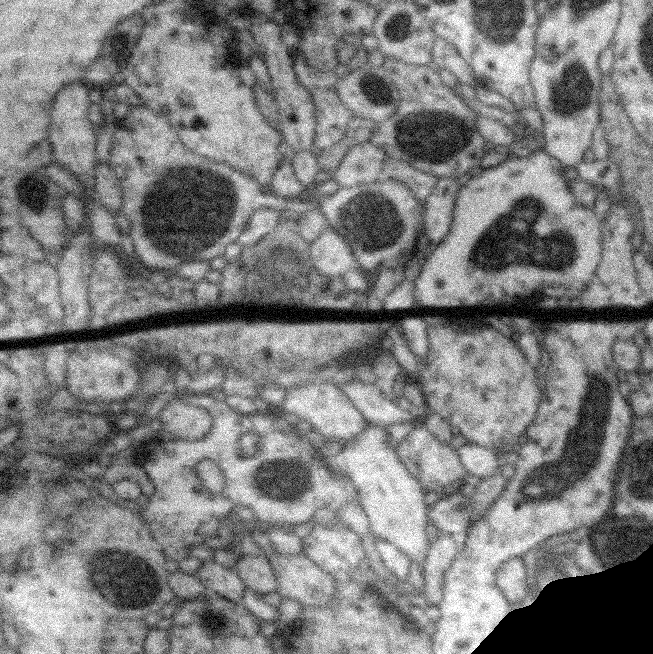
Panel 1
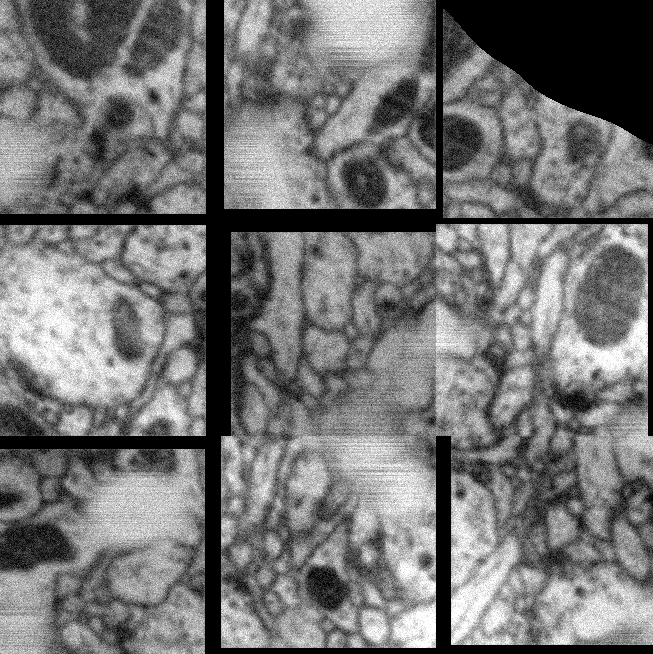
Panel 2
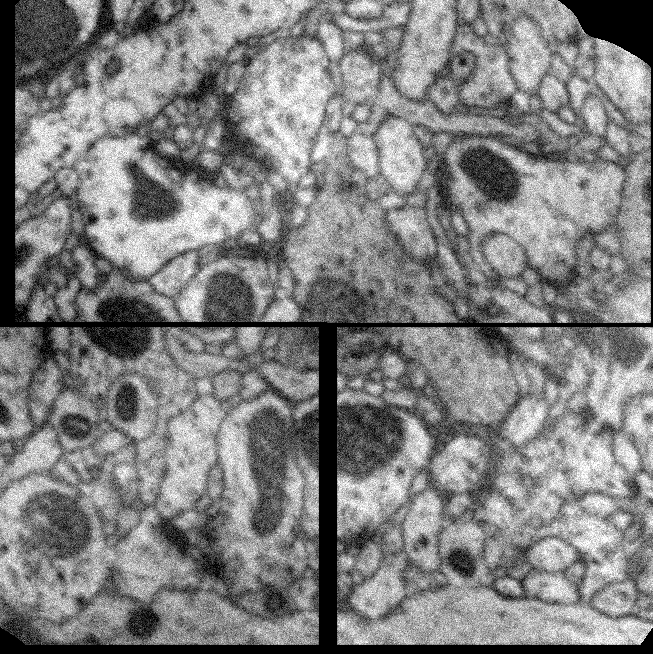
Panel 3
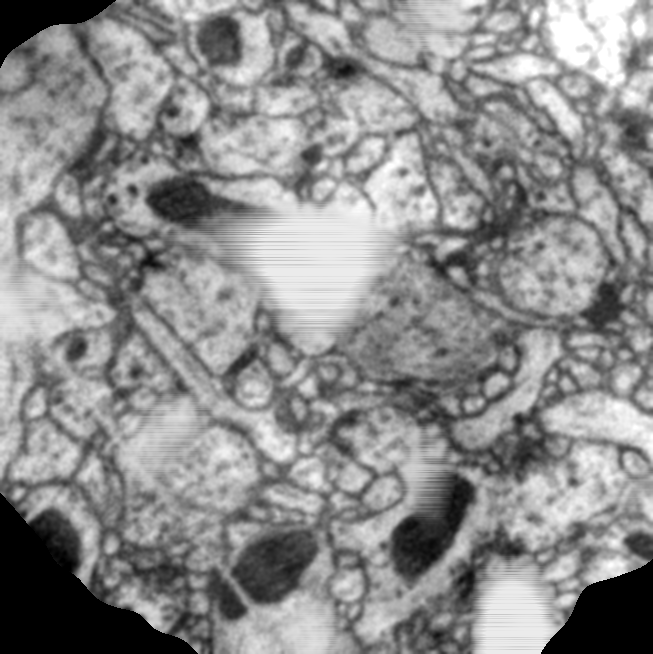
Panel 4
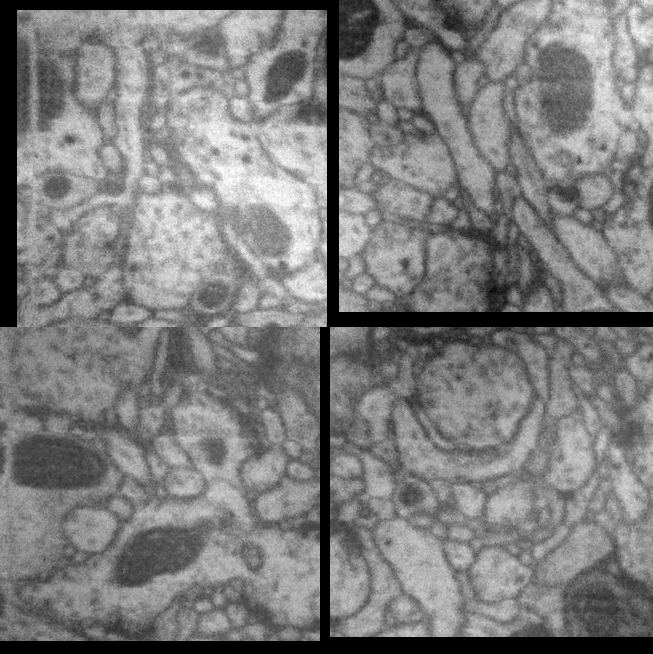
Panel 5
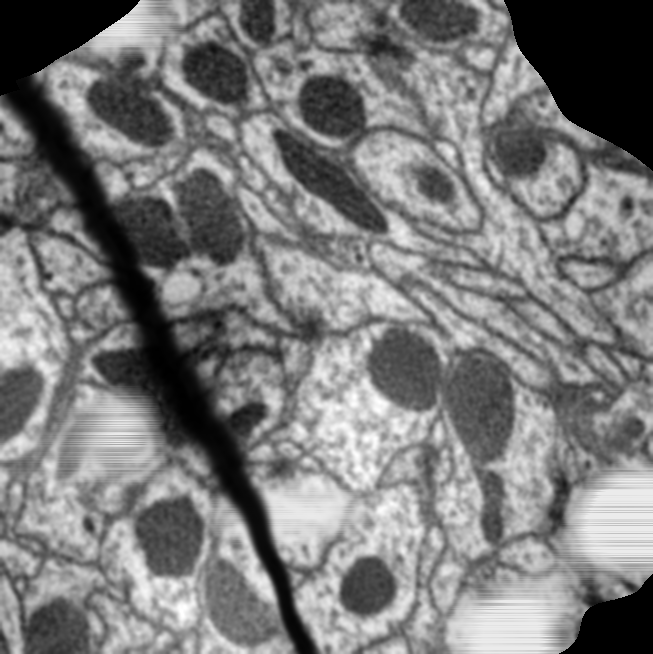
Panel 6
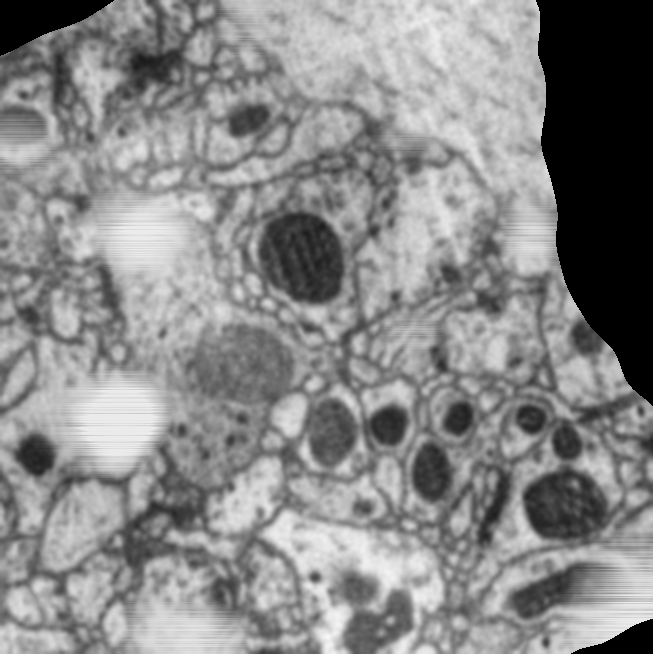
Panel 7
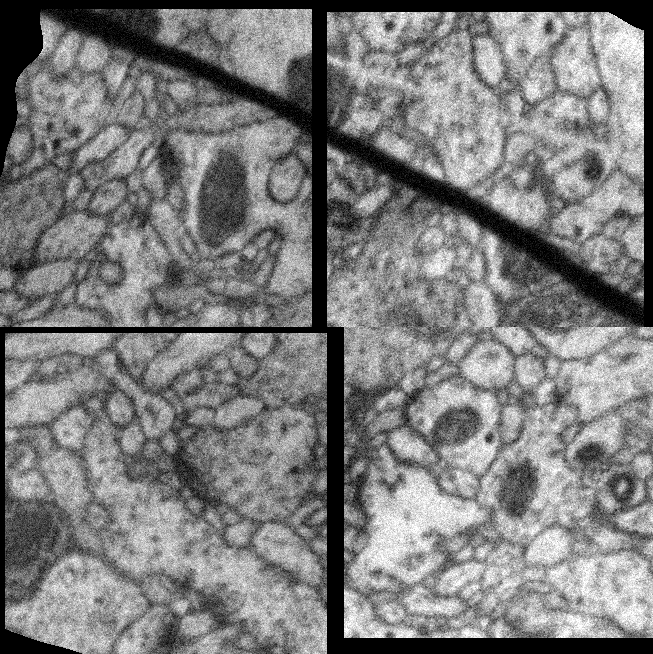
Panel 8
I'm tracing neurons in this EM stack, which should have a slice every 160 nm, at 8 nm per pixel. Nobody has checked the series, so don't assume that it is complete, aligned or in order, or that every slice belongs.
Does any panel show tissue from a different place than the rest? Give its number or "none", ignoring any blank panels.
6

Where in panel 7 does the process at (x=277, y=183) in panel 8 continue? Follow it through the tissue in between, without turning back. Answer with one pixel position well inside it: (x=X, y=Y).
(x=65, y=320)

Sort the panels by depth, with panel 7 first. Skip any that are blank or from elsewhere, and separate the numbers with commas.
7, 1, 3, 8, 4, 5, 2

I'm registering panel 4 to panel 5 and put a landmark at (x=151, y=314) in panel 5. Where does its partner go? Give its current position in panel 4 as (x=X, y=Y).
(x=225, y=380)

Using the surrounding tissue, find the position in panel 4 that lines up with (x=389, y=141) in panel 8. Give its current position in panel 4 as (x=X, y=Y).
(x=231, y=494)

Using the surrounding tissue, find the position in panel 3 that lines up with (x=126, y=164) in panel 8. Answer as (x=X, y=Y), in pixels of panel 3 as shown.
(x=569, y=105)

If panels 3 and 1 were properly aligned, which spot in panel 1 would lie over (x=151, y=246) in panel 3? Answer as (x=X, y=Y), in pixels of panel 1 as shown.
(x=478, y=205)

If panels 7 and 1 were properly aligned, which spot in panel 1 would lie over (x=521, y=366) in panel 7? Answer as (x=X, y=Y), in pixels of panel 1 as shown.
(x=352, y=19)

